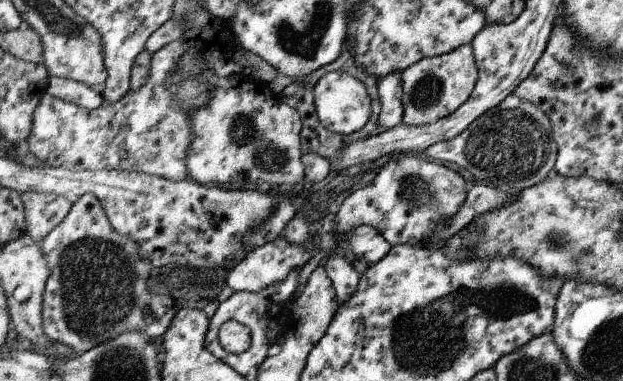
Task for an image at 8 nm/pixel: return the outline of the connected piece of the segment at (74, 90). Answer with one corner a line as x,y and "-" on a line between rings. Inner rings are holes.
49,78
46,93
62,102
75,104
86,110
97,109
103,101
101,94
69,78

